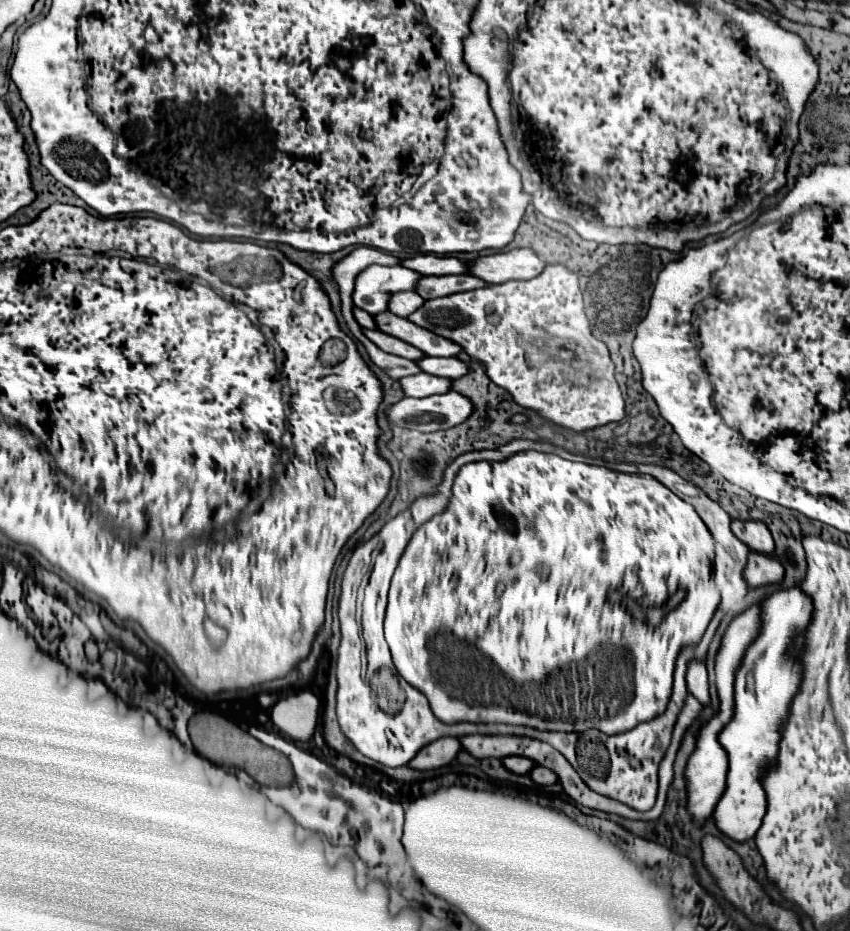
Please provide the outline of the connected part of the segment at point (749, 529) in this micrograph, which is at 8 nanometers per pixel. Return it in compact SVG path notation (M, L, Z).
M733 521L731 531L751 551L763 553L767 557L773 555L773 537L769 529L765 529L765 525L761 525L759 521Z

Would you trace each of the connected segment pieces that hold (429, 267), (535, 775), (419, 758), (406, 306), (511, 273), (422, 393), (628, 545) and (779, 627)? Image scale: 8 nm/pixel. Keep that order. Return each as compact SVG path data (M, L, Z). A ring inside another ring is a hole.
M417 255L411 259L401 259L401 267L413 269L419 275L457 275L465 273L465 261L455 257L437 257L437 255Z
M533 767L531 769L531 779L537 785L553 785L557 779L553 777L553 773L549 773L549 769L541 769L541 767Z
M445 737L445 739L437 739L433 743L429 743L427 747L423 747L413 761L409 761L411 769L417 771L427 771L427 769L439 769L443 765L447 765L449 761L453 761L453 757L461 751L461 745L457 745L455 737Z
M401 291L401 293L395 293L389 303L387 303L387 309L397 315L397 317L409 317L413 311L417 311L419 307L423 305L423 299L417 297L415 291Z
M513 249L471 261L467 273L483 279L487 285L499 285L511 279L533 279L543 269L545 261L541 261L531 249Z
M417 373L417 375L403 377L403 379L399 379L399 385L401 385L405 397L417 397L417 399L449 391L449 379L429 377L429 373Z
M525 451L503 463L479 461L461 467L453 483L453 497L449 501L449 507L441 515L435 515L431 521L427 521L415 531L413 539L409 541L399 561L399 567L393 575L391 589L389 589L385 639L389 643L397 673L411 687L419 689L429 699L433 715L443 723L463 723L463 721L507 723L507 725L533 727L539 731L563 731L563 733L583 733L589 729L597 729L601 733L615 735L621 731L629 731L641 721L649 721L657 717L657 713L665 711L665 705L669 703L669 689L673 685L673 661L677 659L677 653L681 651L683 645L691 645L701 639L701 633L705 633L717 605L719 605L719 593L717 587L713 585L713 537L709 529L705 529L705 523L699 521L697 513L693 513L691 505L677 499L675 493L665 489L659 481L653 481L653 477L615 473L605 467L565 461L559 459L557 455ZM627 597L631 597L635 603L639 603L645 609L655 609L659 613L657 617L661 617L659 623L657 621L655 625L649 623L647 615L643 619L635 619L627 611L627 605L631 601ZM547 637L551 637L551 655L561 655L561 657L531 657L531 651L527 649L547 649ZM531 679L533 681L547 679L543 687L545 699L539 701L543 703L547 701L545 707L551 709L551 713L563 713L565 705L571 705L575 709L573 713L583 713L583 703L585 707L589 707L587 713L579 715L579 719L555 719L555 721L547 721L537 715L523 713L521 697L515 697L517 695L515 687L519 689L523 687L523 683L529 685Z
M797 587L793 589L785 589L785 591L777 591L773 595L769 595L767 599L761 601L761 627L759 627L759 635L755 637L755 641L747 647L741 665L735 671L735 709L733 709L733 717L731 721L723 727L723 731L719 733L719 743L727 753L729 759L729 771L727 771L727 787L719 799L719 803L713 809L713 821L715 827L729 839L733 841L747 841L751 837L755 837L757 829L761 827L761 819L765 815L767 809L767 799L765 799L765 791L761 789L761 777L767 765L771 765L777 759L777 741L779 741L779 731L781 725L787 717L791 699L797 693L797 685L801 681L801 663L793 657L789 657L789 647L793 637L797 637L797 633L801 633L801 629L805 629L805 625L809 623L809 599L805 597L805 593L801 593ZM753 671L755 675L755 689L747 691L747 673Z

